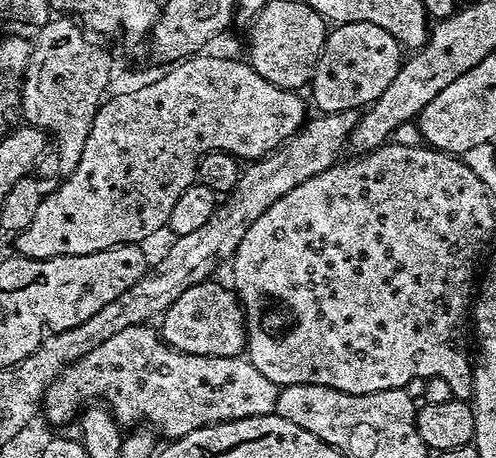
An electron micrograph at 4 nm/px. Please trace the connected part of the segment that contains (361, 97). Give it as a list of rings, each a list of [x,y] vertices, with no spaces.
[[[352,23],[343,26],[342,29],[339,35],[331,37],[326,48],[323,46],[315,54],[308,76],[308,83],[314,96],[326,109],[330,107],[353,109],[364,105],[372,97],[379,95],[390,84],[395,74],[394,48],[379,31],[366,27],[363,23]]]

